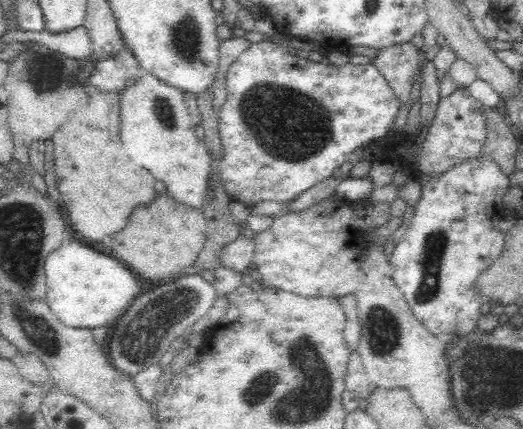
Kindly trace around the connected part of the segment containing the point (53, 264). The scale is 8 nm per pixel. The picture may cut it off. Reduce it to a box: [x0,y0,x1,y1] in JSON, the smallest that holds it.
[45,240,140,329]

